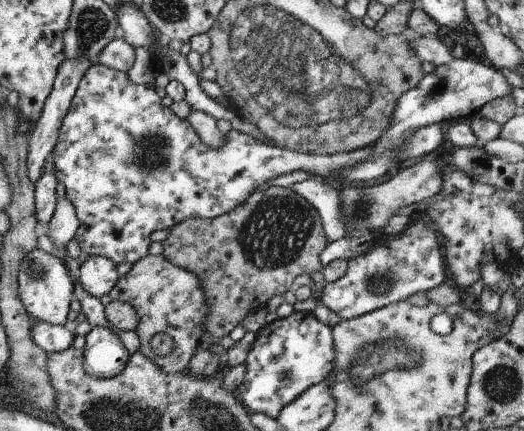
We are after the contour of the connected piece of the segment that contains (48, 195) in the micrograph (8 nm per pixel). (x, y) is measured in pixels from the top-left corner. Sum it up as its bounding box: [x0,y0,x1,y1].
[33,157,57,223]

